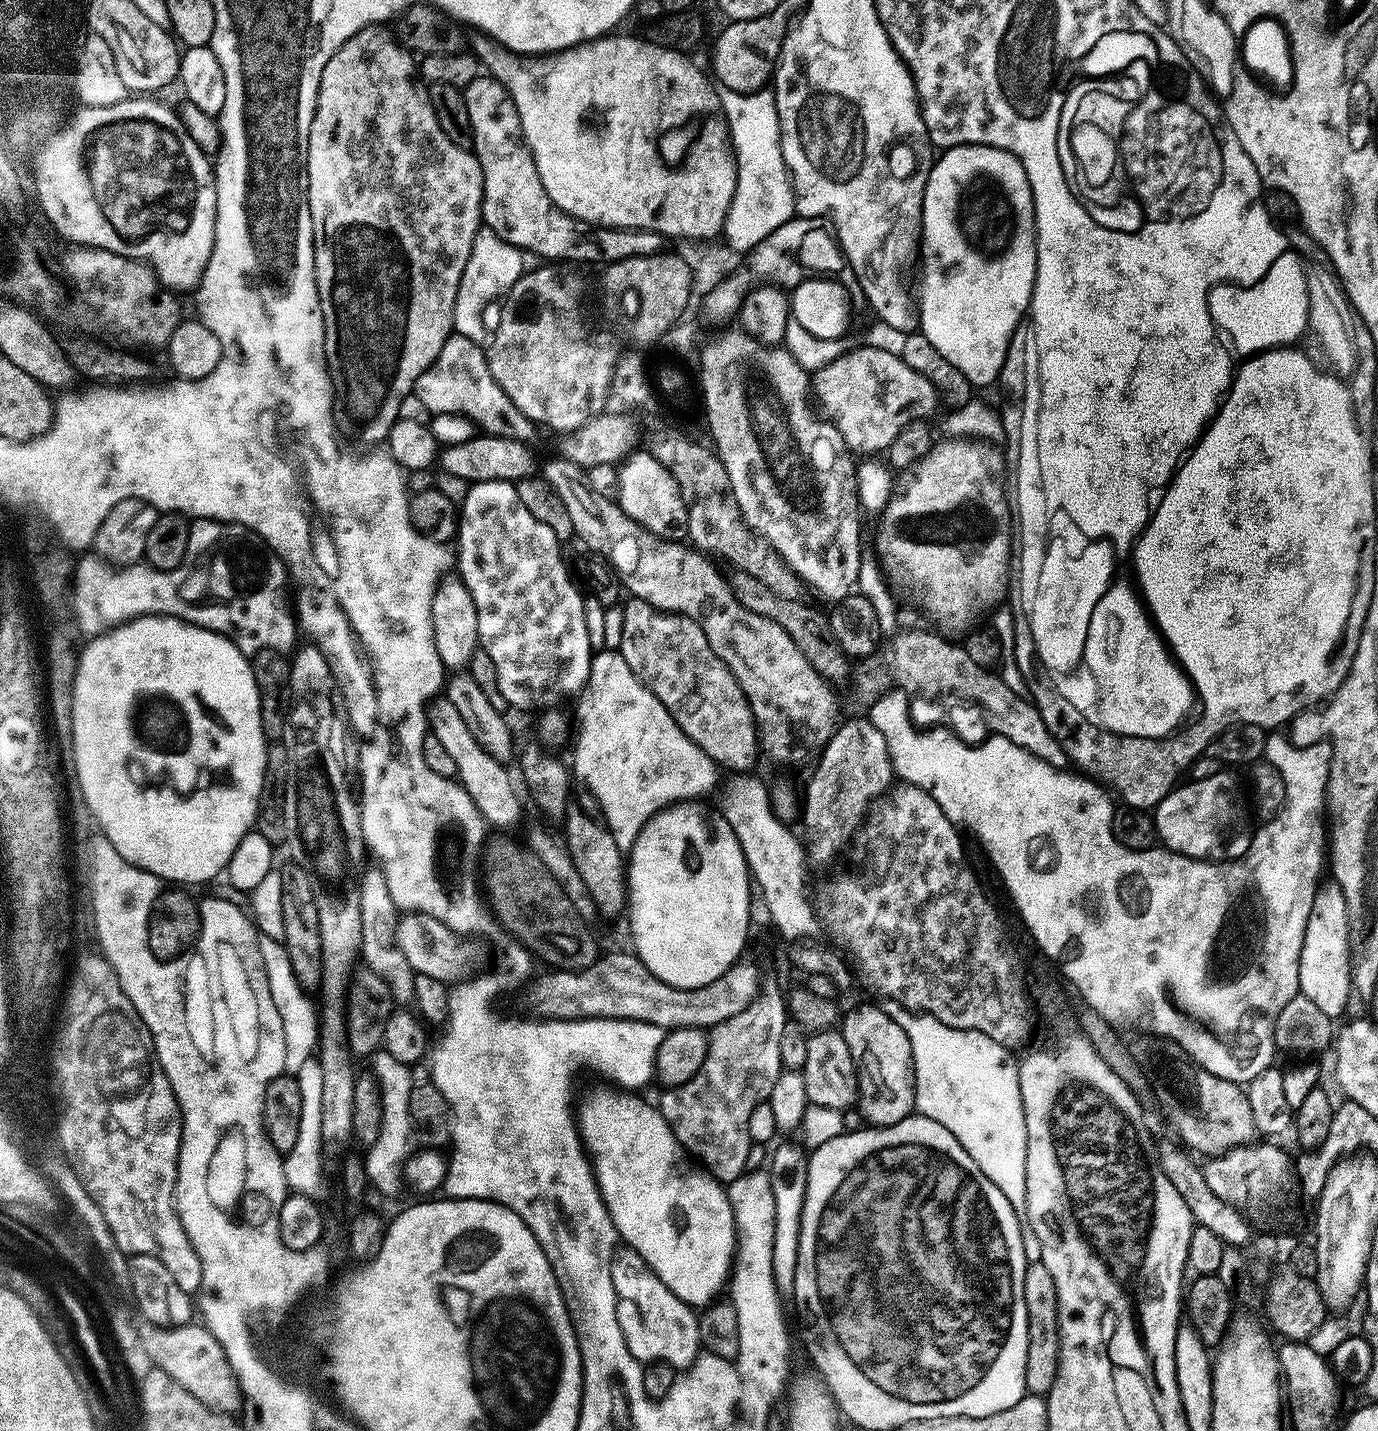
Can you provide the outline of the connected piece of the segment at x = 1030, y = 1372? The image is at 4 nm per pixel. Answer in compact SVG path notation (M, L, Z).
M1044 1264L1026 1266L1026 1278L1022 1282L1022 1298L1026 1298L1026 1386L1024 1391L1034 1396L1047 1397L1060 1369L1060 1323L1054 1278L1050 1278L1050 1270L1046 1270Z

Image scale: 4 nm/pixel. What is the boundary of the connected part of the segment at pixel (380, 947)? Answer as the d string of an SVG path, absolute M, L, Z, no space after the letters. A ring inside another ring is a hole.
M365 871L362 890L362 949L361 953L377 979L383 981L391 992L393 1001L400 1006L409 1005L414 999L415 971L397 947L397 924L400 919L398 906L390 898L388 881L381 871Z

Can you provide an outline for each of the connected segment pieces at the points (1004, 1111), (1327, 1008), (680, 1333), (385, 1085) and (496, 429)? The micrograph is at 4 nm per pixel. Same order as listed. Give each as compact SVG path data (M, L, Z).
M923 1014L917 1015L915 1020L916 1032L914 1028L912 1036L912 1069L916 1075L915 1111L946 1126L946 1130L950 1130L950 1134L964 1144L966 1154L970 1154L974 1162L978 1162L984 1152L992 1152L992 1156L996 1156L996 1148L1000 1148L1004 1132L1016 1132L1016 1136L1020 1136L1020 1144L1026 1144L1022 1094L1016 1096L1016 1092L1012 1092L1012 1065L1018 1062L1017 1057L994 1042L994 1038L986 1038L986 1034L981 1032L951 1028L933 1016Z
M1335 878L1325 879L1316 885L1314 906L1310 906L1310 918L1306 918L1306 934L1302 938L1302 954L1298 966L1299 995L1310 998L1310 1002L1314 1002L1322 1014L1333 1018L1339 1018L1347 1010L1348 995L1352 996L1354 992L1349 973L1349 906L1344 897L1345 891Z
M617 1247L612 1254L610 1278L614 1282L620 1305L616 1314L624 1331L630 1354L641 1362L663 1362L673 1370L687 1370L701 1355L700 1322L697 1313L682 1298L678 1298L650 1270L650 1266L634 1249Z
M383 1050L376 1053L374 1063L376 1063L378 1072L376 1080L382 1098L382 1130L367 1149L364 1164L371 1187L376 1187L384 1196L396 1196L400 1192L400 1179L404 1180L406 1176L406 1161L413 1151L414 1125L410 1114L410 1094L414 1087L413 1069L409 1065L398 1062L398 1058L390 1058L390 1054Z
M453 334L446 338L438 358L418 378L414 394L422 398L429 414L458 414L468 416L473 424L485 433L502 436L506 439L531 441L531 436L538 431L537 425L510 402L510 398L494 382L494 374L490 374L488 357L481 345L475 344L470 338Z

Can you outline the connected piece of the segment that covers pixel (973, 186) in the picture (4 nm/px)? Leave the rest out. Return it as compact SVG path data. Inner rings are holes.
M960 144L956 148L946 148L939 153L933 163L926 190L924 191L924 209L922 210L922 252L924 248L924 286L918 292L918 325L919 331L958 370L968 383L996 384L1000 379L1002 362L1006 362L1006 350L1018 322L1025 319L1032 302L1032 291L1036 285L1036 207L1032 197L1032 184L1028 181L1026 170L1020 159L1013 153L1001 148L991 148L985 144Z

